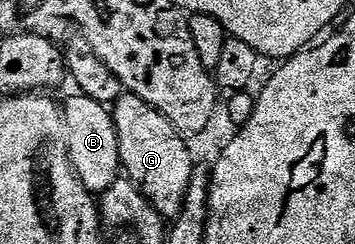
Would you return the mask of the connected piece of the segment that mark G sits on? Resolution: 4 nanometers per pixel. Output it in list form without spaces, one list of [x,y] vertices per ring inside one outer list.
[[[124,92],[110,107],[111,119],[117,128],[117,148],[122,173],[145,196],[151,207],[164,218],[173,220],[185,204],[191,178],[196,172],[197,163],[191,159],[188,139],[179,133],[178,128],[164,114],[157,112],[137,95]]]

